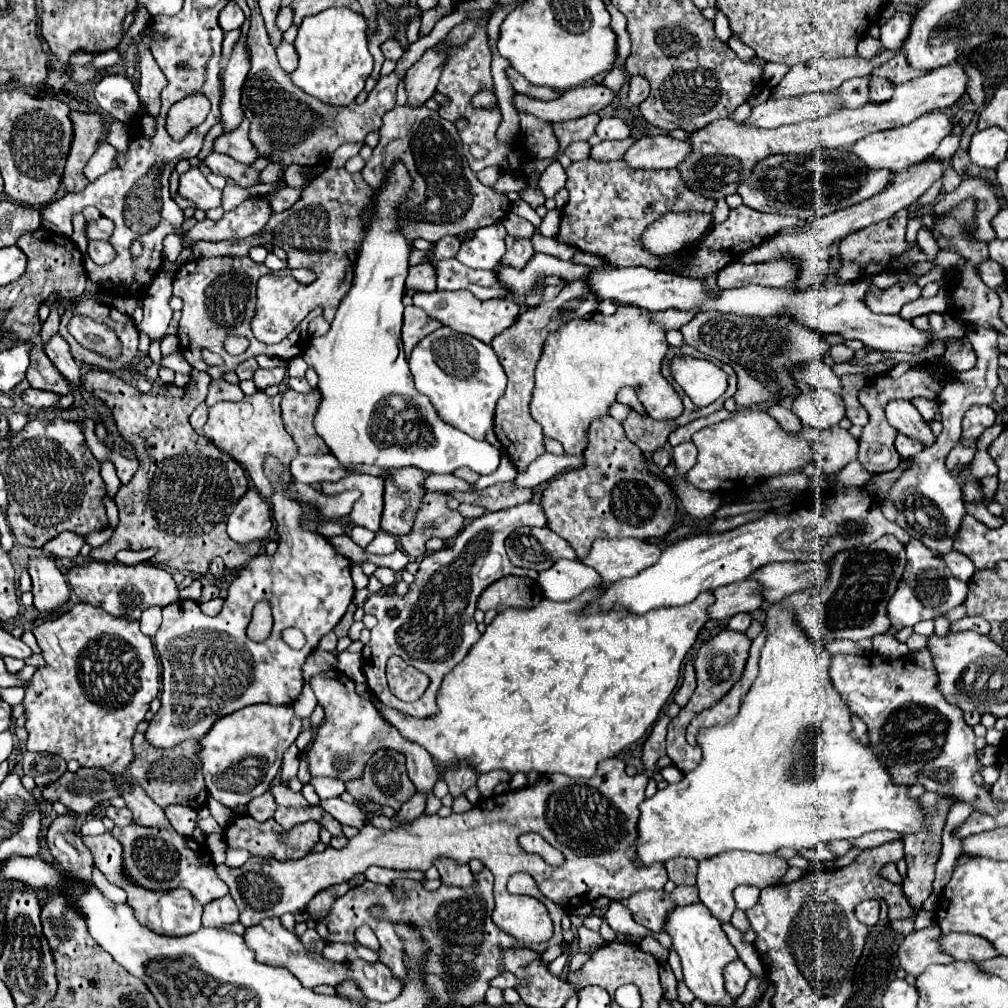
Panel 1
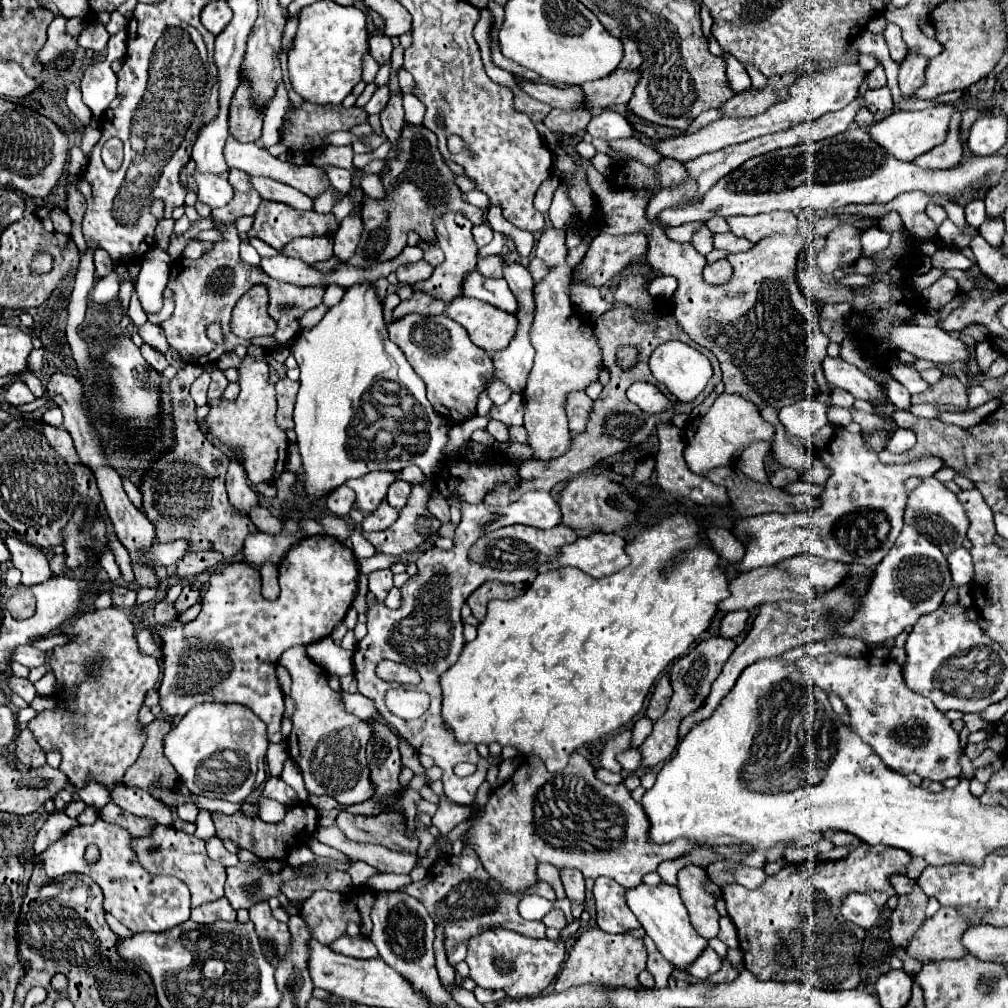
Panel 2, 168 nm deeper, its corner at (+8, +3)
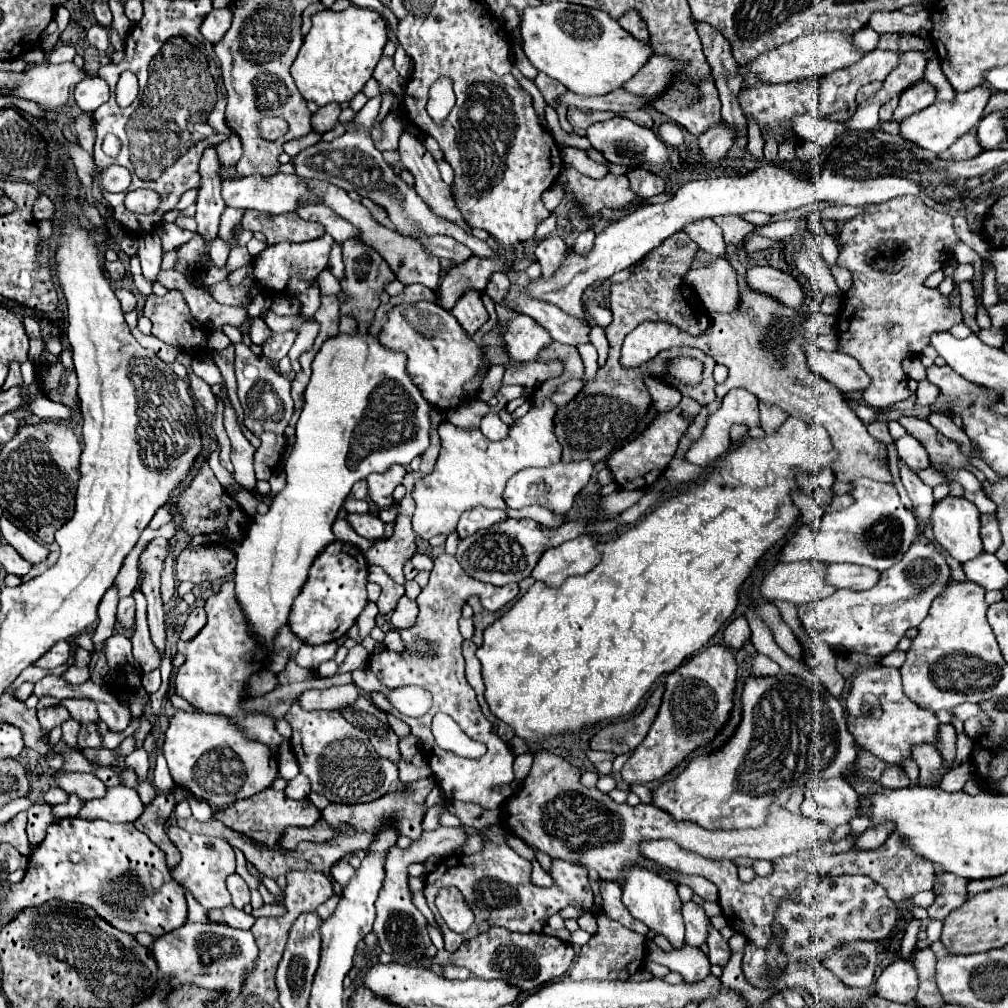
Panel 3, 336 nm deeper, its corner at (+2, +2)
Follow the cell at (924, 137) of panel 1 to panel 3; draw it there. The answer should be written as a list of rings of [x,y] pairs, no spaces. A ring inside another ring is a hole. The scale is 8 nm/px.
[[[974,87],[966,93],[956,93],[956,97],[952,101],[934,101],[930,107],[926,107],[926,111],[916,113],[914,117],[908,117],[908,121],[900,123],[902,137],[906,137],[908,141],[914,141],[918,147],[928,149],[932,153],[942,153],[958,137],[962,137],[964,133],[968,133],[972,127],[978,125],[990,95],[992,95],[992,91],[988,87]]]

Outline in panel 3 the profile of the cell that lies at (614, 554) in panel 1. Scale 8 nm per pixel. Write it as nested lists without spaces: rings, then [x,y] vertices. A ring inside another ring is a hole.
[[[582,535],[562,543],[560,547],[546,549],[534,567],[532,577],[548,587],[558,587],[566,577],[590,571],[600,561],[596,543],[598,541],[590,535]]]

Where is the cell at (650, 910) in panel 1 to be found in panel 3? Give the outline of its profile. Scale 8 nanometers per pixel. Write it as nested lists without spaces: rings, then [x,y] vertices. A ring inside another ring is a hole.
[[[600,881],[600,893],[602,893],[602,899],[604,899],[604,915],[622,923],[624,927],[640,933],[640,935],[646,935],[650,929],[646,925],[642,925],[638,919],[634,919],[630,915],[630,911],[624,907],[622,903],[622,889],[612,883],[612,881]]]

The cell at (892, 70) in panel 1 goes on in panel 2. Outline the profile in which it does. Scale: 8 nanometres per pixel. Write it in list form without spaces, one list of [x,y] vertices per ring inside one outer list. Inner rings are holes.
[[[878,64],[878,66],[864,78],[864,82],[860,84],[860,94],[864,94],[868,88],[872,90],[872,88],[882,88],[882,86],[886,86],[886,74],[884,74],[882,64]]]

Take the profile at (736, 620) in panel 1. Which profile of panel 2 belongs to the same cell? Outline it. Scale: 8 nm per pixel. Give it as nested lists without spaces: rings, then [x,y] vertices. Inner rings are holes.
[[[736,610],[736,612],[728,612],[722,622],[720,622],[720,636],[724,638],[734,638],[738,636],[748,620],[748,612],[746,610]]]

